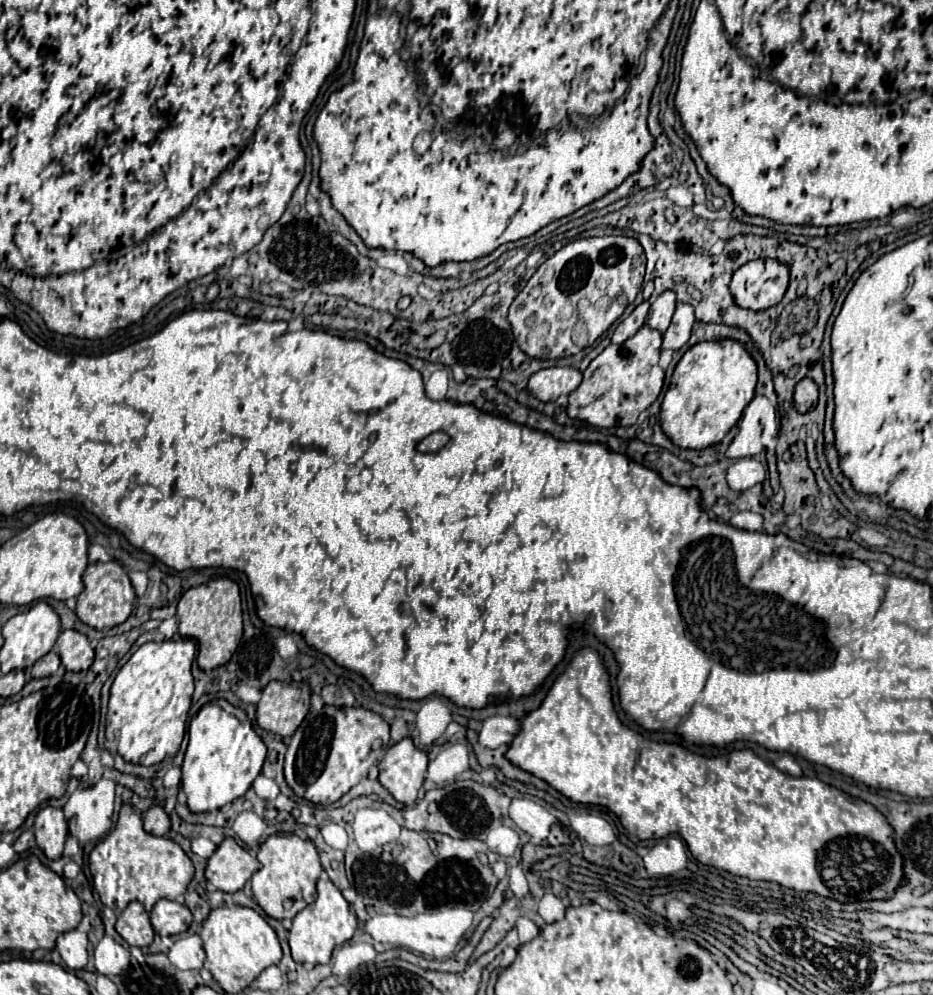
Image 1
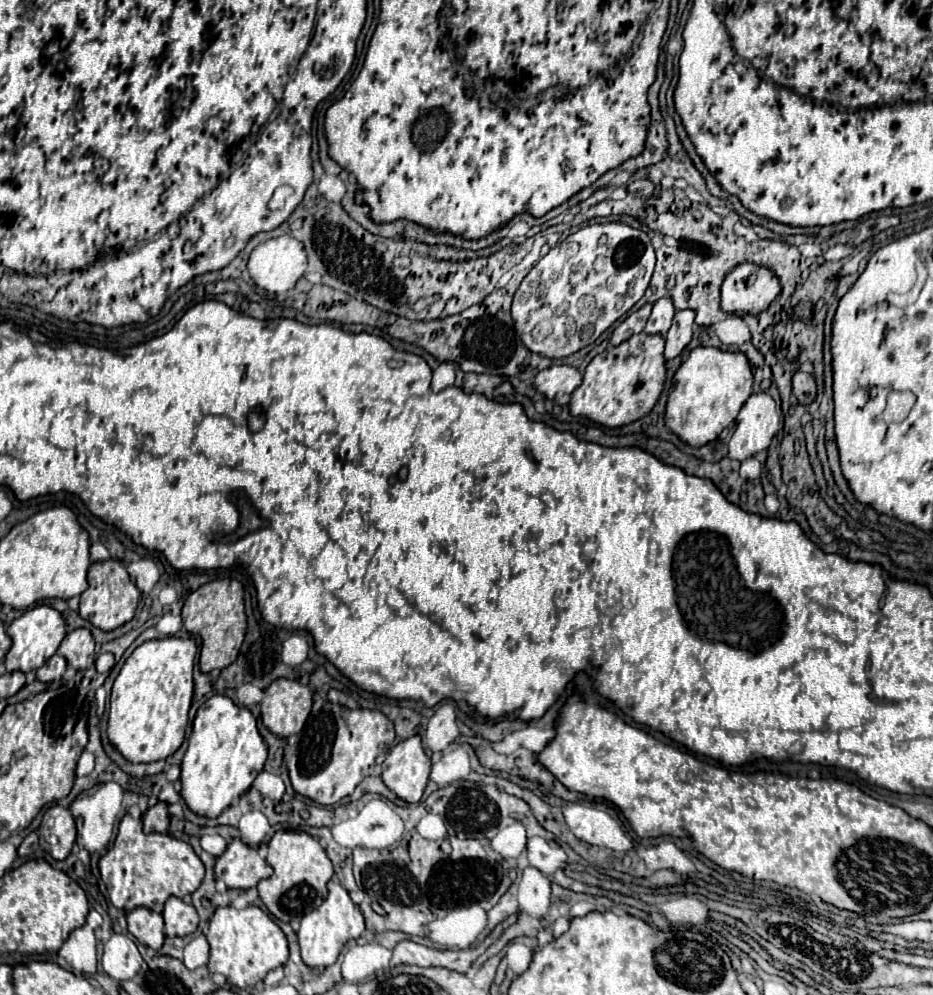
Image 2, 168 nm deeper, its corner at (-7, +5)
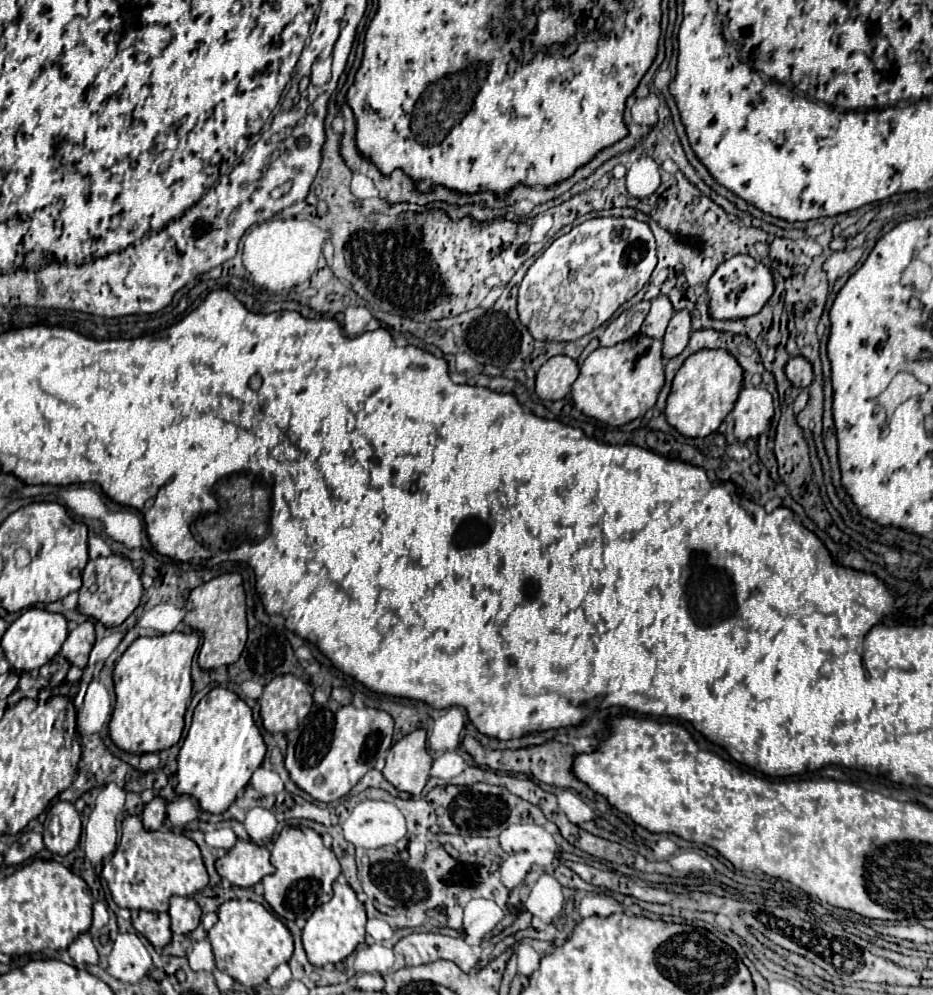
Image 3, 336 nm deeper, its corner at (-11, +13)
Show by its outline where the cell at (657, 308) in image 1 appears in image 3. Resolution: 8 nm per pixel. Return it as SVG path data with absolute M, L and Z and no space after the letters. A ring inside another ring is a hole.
M657 296L655 300L651 300L651 310L643 322L641 334L651 336L651 338L663 338L665 328L671 318L673 318L671 302L667 300L667 296Z

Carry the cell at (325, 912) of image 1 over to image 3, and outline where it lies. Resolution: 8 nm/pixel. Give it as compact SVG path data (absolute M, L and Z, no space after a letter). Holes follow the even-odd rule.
M335 880L333 884L333 898L319 906L307 920L305 928L303 928L303 946L307 952L307 958L313 966L323 966L327 962L339 962L343 958L347 958L357 944L361 944L365 940L365 906L357 900L357 894L353 892L353 888L347 882L339 882Z

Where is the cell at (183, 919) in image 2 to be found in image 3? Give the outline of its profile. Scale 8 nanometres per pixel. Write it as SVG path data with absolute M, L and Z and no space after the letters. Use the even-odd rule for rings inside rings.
M173 896L169 906L171 916L171 930L175 934L189 934L193 932L201 922L201 908L193 898L185 896Z

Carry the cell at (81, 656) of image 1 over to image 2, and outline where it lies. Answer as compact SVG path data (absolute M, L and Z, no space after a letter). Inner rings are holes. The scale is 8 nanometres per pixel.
M77 628L65 636L57 654L75 670L87 670L95 664L95 640L87 628Z

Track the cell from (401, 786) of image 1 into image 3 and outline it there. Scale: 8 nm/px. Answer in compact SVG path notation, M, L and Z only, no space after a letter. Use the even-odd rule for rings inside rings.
M419 728L401 738L395 746L391 746L383 776L397 790L419 796L425 782L429 780L431 764L433 758L427 754L425 748L425 730Z

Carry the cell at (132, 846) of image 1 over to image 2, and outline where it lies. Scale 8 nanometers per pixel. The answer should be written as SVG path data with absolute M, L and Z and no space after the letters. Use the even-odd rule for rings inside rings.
M129 814L119 822L115 844L99 860L99 870L111 904L125 912L131 912L137 906L163 912L163 904L169 896L183 898L185 894L193 894L205 874L203 862L187 842L169 834L145 834L141 820L135 820Z

